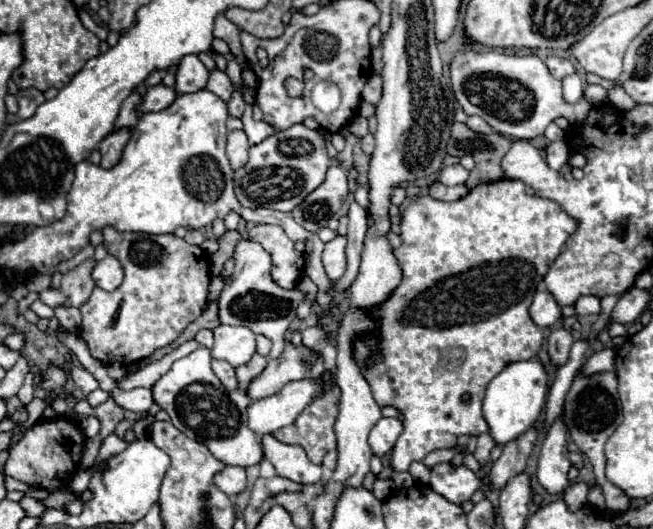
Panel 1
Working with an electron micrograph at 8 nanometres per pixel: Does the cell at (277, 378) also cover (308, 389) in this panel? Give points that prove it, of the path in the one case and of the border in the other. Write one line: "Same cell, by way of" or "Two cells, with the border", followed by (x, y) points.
Two cells, with the border (252, 401), (277, 394), (289, 382), (304, 380), (308, 377)

